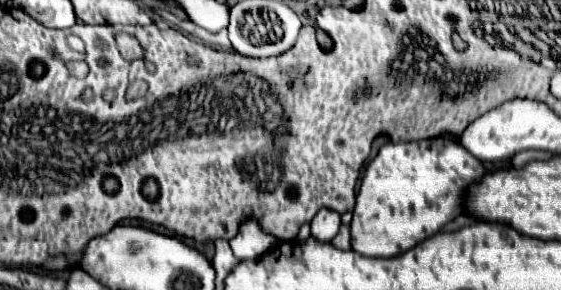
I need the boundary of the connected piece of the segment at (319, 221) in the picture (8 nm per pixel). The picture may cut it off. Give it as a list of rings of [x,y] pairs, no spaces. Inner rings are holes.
[[[319,209],[319,213],[313,217],[313,223],[311,223],[311,233],[313,237],[317,239],[323,239],[323,241],[331,241],[337,231],[339,231],[339,225],[341,225],[341,215],[333,209]]]

